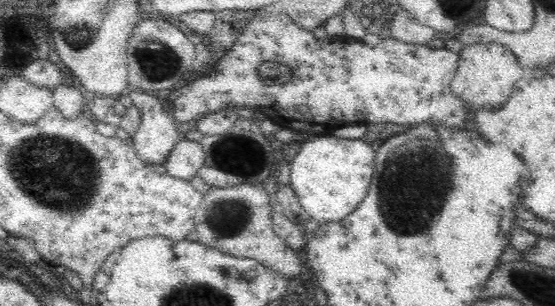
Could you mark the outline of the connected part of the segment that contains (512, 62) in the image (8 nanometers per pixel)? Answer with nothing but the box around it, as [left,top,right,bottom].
[450,42,527,110]

